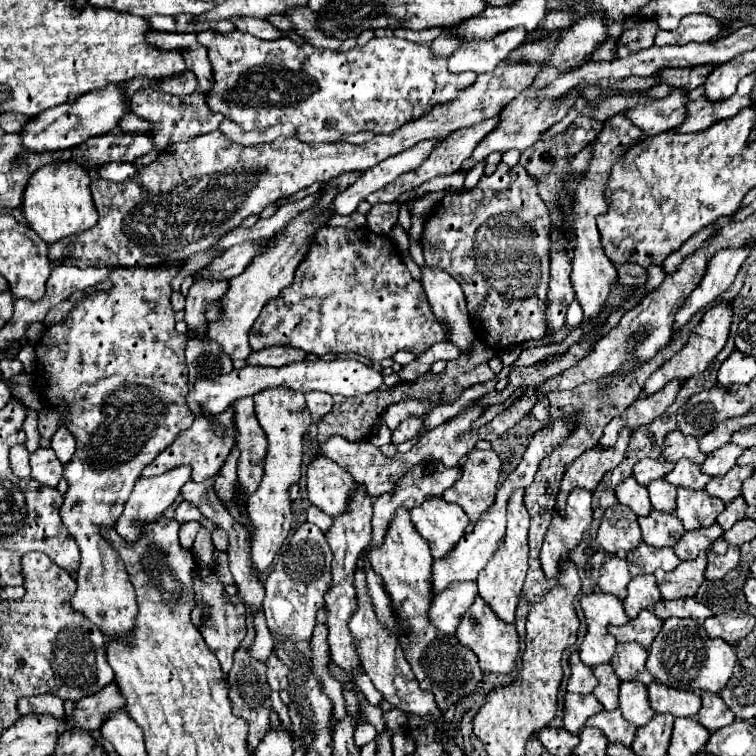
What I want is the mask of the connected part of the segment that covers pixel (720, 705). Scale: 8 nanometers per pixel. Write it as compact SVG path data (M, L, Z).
M701 692L701 700L703 700L703 706L697 714L697 720L709 728L711 732L723 728L723 726L729 726L735 716L733 712L725 706L725 702L719 698L719 694L711 694L711 692Z

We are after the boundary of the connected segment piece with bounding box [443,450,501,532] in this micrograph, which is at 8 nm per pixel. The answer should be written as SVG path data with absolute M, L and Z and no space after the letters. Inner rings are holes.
M473 450L463 462L463 476L443 492L443 498L457 502L469 516L465 532L473 530L477 520L495 504L501 460L493 450Z

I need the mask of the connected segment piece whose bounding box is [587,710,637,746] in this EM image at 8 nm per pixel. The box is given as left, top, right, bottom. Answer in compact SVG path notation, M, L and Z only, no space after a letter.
M601 710L597 714L593 714L589 720L587 720L587 726L595 726L603 732L603 736L611 742L611 744L623 744L623 746L629 746L633 736L635 736L635 726L629 724L619 710Z

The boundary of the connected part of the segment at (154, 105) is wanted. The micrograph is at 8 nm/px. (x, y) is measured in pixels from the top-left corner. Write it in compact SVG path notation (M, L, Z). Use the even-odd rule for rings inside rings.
M141 88L133 96L131 112L137 114L139 118L145 118L147 122L151 122L149 136L157 150L165 150L171 144L185 142L185 140L199 136L203 122L213 116L211 108L205 102L205 94L201 94L201 92L193 92L189 96L173 96L173 94L167 94L161 90L151 90L151 88Z

